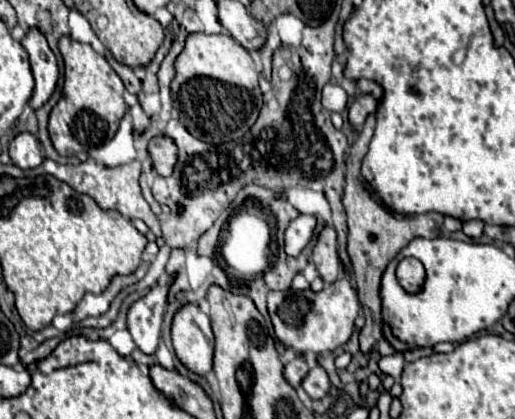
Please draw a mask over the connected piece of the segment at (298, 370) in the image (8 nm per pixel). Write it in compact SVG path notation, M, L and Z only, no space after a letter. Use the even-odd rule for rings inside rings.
M297 355L297 357L295 357L289 365L285 365L285 369L283 369L283 375L285 375L287 383L289 383L291 387L295 387L295 389L299 389L301 381L305 379L307 373L309 373L307 361L305 361L301 355Z

